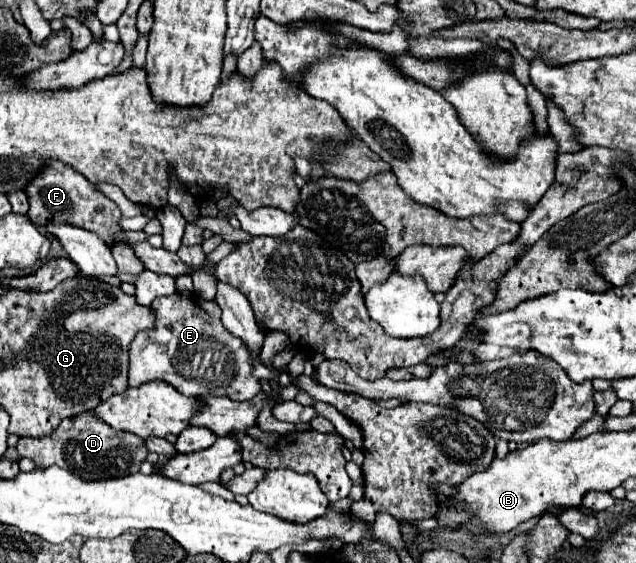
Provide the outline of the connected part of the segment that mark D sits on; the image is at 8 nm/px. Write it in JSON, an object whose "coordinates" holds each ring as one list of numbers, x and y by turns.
{"coordinates":[[83,412,79,416,65,418,51,436,45,436,45,438,19,438,17,452,19,452,19,456,33,460,35,466,39,466,39,468,59,466,59,468,77,472,77,476,85,476,85,480,87,478,89,480,107,480,107,478,135,474,135,472,139,472,141,462,145,462,145,458,149,454,149,450,145,448,143,438,133,436,131,432,113,432,113,428,109,428,109,424,105,424,103,420,97,420,97,416,93,416,93,412]]}

